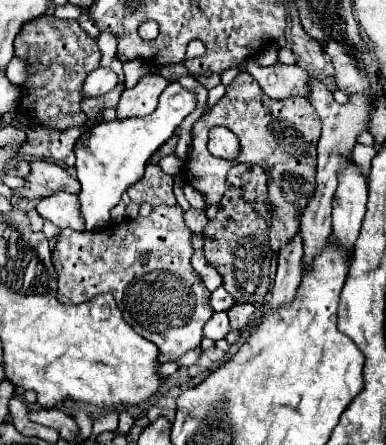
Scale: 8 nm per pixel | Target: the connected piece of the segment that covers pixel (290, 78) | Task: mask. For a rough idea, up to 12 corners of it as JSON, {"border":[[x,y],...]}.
{"border":[[300,65],[240,66],[270,99],[310,99],[310,73]]}

